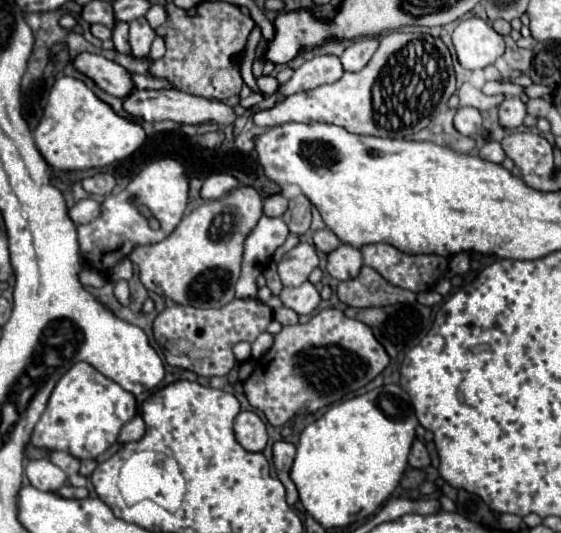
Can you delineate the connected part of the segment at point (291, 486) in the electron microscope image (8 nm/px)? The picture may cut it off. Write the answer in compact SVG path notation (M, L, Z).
M279 441L279 443L273 445L273 463L275 463L275 469L277 469L277 477L285 485L287 503L291 503L291 505L295 505L295 501L299 499L297 497L297 487L295 487L295 483L289 477L293 461L295 461L295 445L285 443L285 441Z

